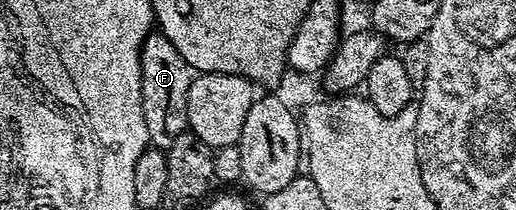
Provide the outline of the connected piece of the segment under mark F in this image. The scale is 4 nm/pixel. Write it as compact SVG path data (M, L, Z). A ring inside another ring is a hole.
M153 32L140 45L140 63L142 64L142 108L146 116L149 143L157 150L167 152L170 144L178 140L188 130L188 113L186 112L186 96L190 92L190 84L194 71L186 60L182 60L182 52L170 44L166 35Z

